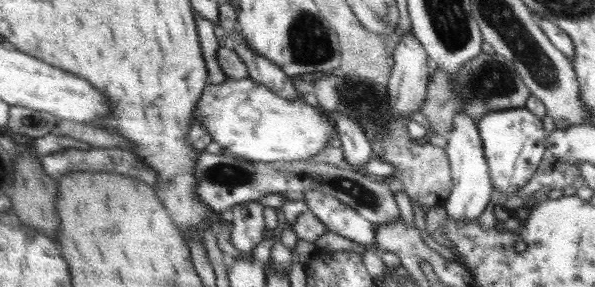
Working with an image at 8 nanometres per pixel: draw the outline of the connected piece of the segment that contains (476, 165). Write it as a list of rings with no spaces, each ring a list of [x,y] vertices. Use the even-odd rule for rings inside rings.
[[[458,111],[453,118],[452,130],[446,137],[448,143],[444,150],[452,172],[453,191],[442,205],[447,212],[447,216],[455,222],[473,222],[475,218],[479,219],[483,211],[487,209],[493,192],[489,166],[487,166],[487,160],[485,160],[478,126],[473,123],[468,115]]]

